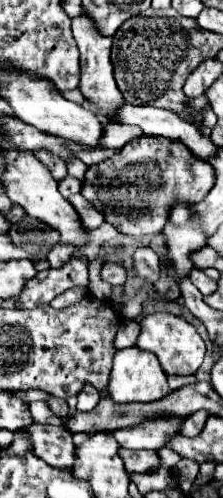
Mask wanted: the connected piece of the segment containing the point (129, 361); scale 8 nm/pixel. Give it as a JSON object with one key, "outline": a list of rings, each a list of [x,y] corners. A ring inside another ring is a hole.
{"outline":[[[132,346],[132,348],[118,350],[114,354],[110,380],[108,380],[108,386],[106,386],[108,398],[116,400],[118,404],[154,402],[154,400],[164,398],[168,392],[170,392],[170,388],[168,388],[168,382],[166,382],[166,374],[160,368],[160,362],[156,360],[156,356],[152,352],[146,352],[146,350],[140,350],[140,348]]]}

